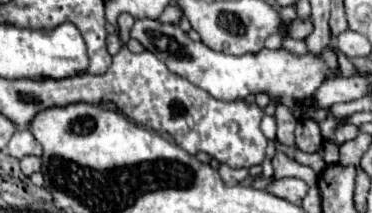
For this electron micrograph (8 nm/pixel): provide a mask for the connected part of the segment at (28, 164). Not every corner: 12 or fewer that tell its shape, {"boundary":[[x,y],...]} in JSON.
{"boundary":[[25,156],[21,160],[21,172],[31,176],[41,170],[37,156]]}

